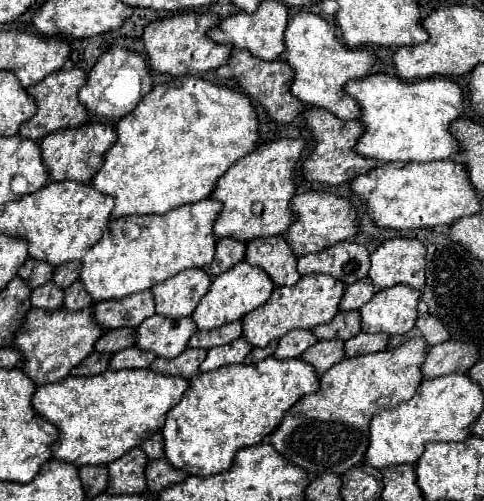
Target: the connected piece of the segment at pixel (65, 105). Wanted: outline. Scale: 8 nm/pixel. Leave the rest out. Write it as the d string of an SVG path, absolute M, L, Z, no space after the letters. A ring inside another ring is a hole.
M74 67L74 69L68 69L68 71L66 69L56 71L56 73L48 75L48 79L28 87L28 93L34 97L38 111L32 119L28 119L26 123L20 125L20 135L26 137L26 139L32 139L32 141L42 141L46 135L50 135L54 131L74 129L74 127L84 125L88 121L88 111L80 103L78 91L86 83L86 79L88 79L88 75L82 69Z

